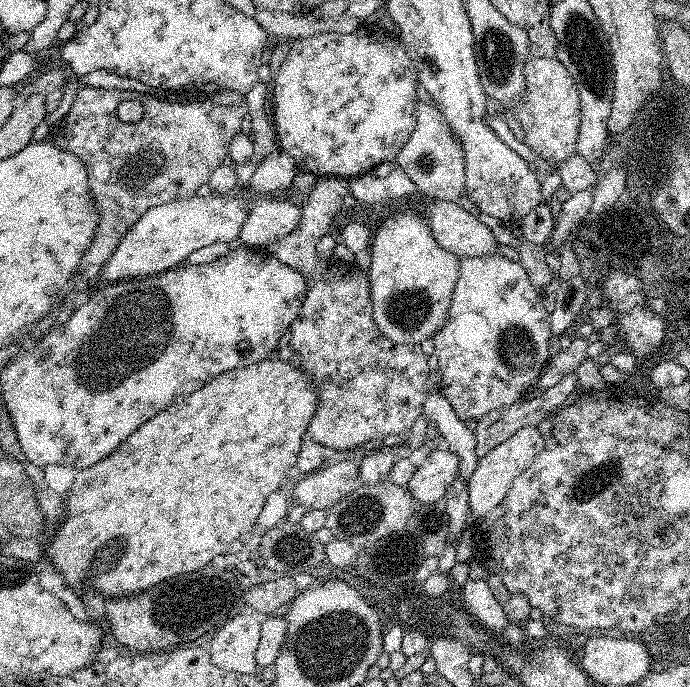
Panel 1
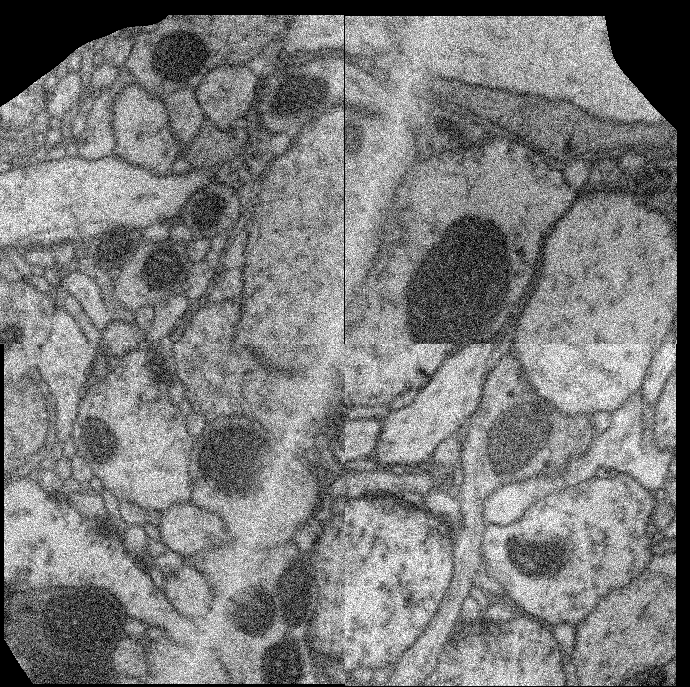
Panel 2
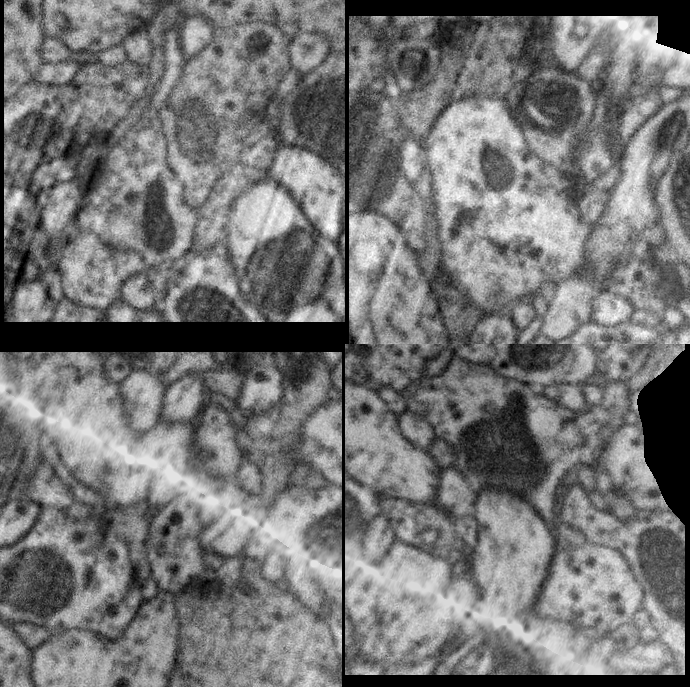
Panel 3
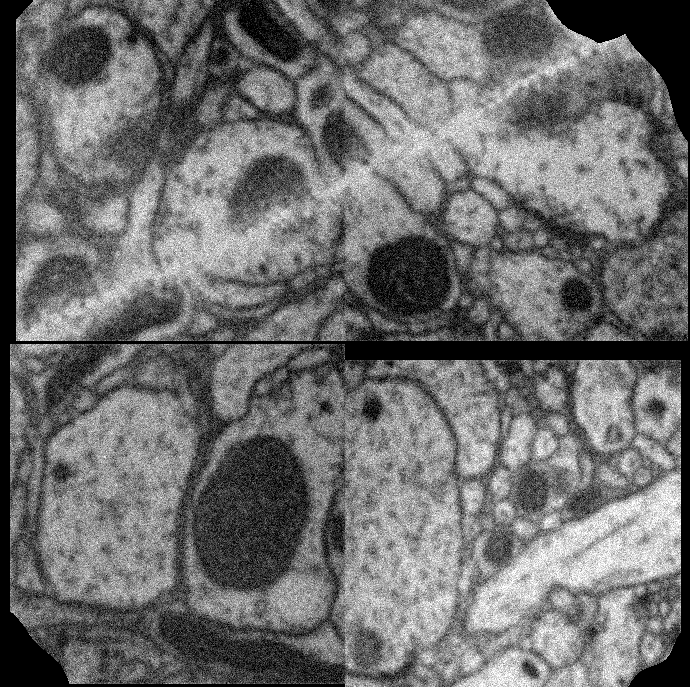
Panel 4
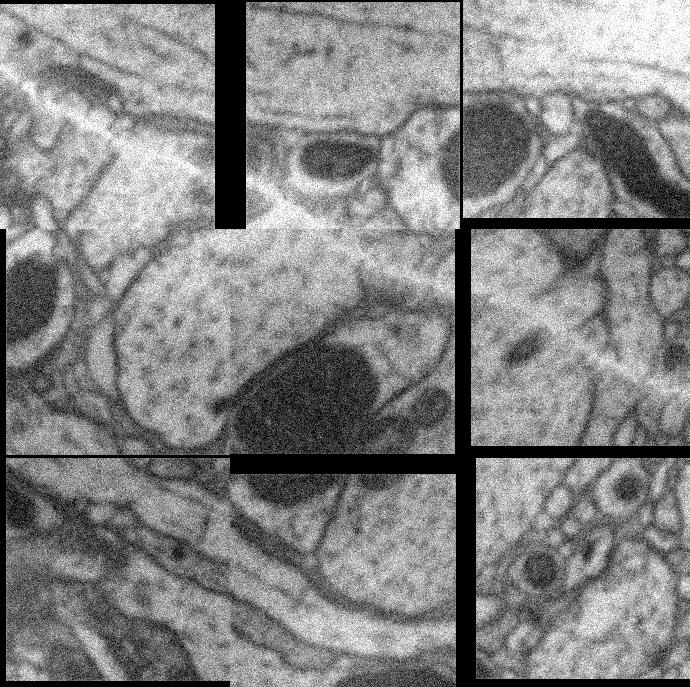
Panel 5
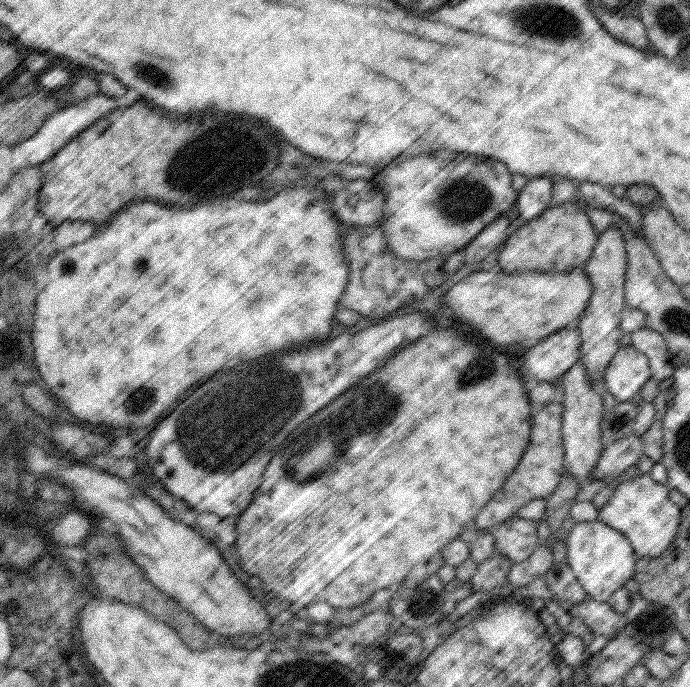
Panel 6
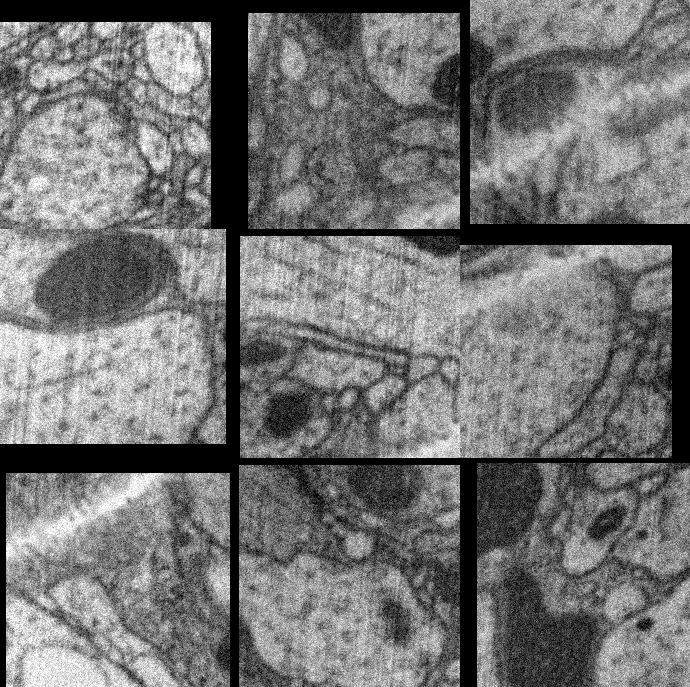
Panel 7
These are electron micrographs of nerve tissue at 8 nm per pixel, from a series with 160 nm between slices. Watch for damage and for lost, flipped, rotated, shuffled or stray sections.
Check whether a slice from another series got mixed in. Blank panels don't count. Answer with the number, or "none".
3

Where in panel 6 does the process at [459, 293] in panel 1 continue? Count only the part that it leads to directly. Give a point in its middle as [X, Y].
[641, 508]

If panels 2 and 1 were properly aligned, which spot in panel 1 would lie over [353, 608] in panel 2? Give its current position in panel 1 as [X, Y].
[389, 89]

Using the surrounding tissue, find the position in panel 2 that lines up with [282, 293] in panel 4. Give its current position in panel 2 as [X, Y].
[362, 490]

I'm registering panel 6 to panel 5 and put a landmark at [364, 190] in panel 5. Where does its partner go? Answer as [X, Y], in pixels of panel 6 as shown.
[310, 208]

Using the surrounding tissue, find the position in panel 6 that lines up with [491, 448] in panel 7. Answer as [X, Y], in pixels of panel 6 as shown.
[450, 512]

